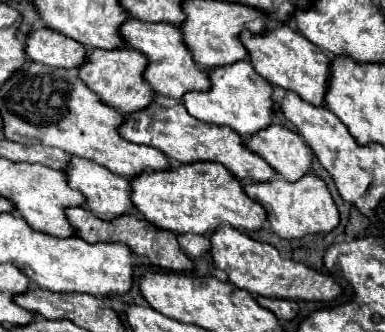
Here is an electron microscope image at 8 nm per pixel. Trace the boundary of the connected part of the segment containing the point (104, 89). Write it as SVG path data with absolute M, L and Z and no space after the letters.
M134 48L124 50L88 50L88 60L78 68L80 78L86 82L88 88L92 88L100 100L122 114L134 114L138 110L148 108L156 92L154 88L144 80L144 70L148 66L148 60L144 60L142 52L136 52Z

